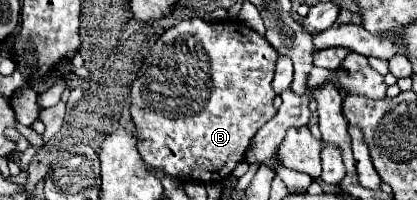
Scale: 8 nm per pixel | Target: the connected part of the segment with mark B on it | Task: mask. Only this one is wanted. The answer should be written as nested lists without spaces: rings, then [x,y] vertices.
[[[193,17],[193,19],[185,19],[181,23],[177,23],[175,27],[167,29],[163,35],[159,35],[159,39],[145,51],[143,55],[143,65],[137,71],[135,81],[131,83],[131,103],[129,103],[129,113],[131,113],[131,121],[135,125],[137,131],[137,151],[141,153],[141,159],[151,165],[151,167],[161,167],[167,175],[177,177],[177,179],[189,179],[189,181],[201,181],[201,183],[221,183],[225,179],[229,179],[229,175],[233,173],[233,169],[237,167],[237,163],[243,161],[243,155],[251,143],[251,139],[255,137],[255,133],[269,121],[275,117],[277,109],[273,107],[273,97],[277,95],[271,87],[273,81],[273,71],[275,71],[275,61],[277,61],[277,53],[275,49],[265,43],[265,37],[261,37],[259,33],[255,33],[253,29],[245,27],[239,21],[223,21],[223,23],[209,23],[205,19]]]

